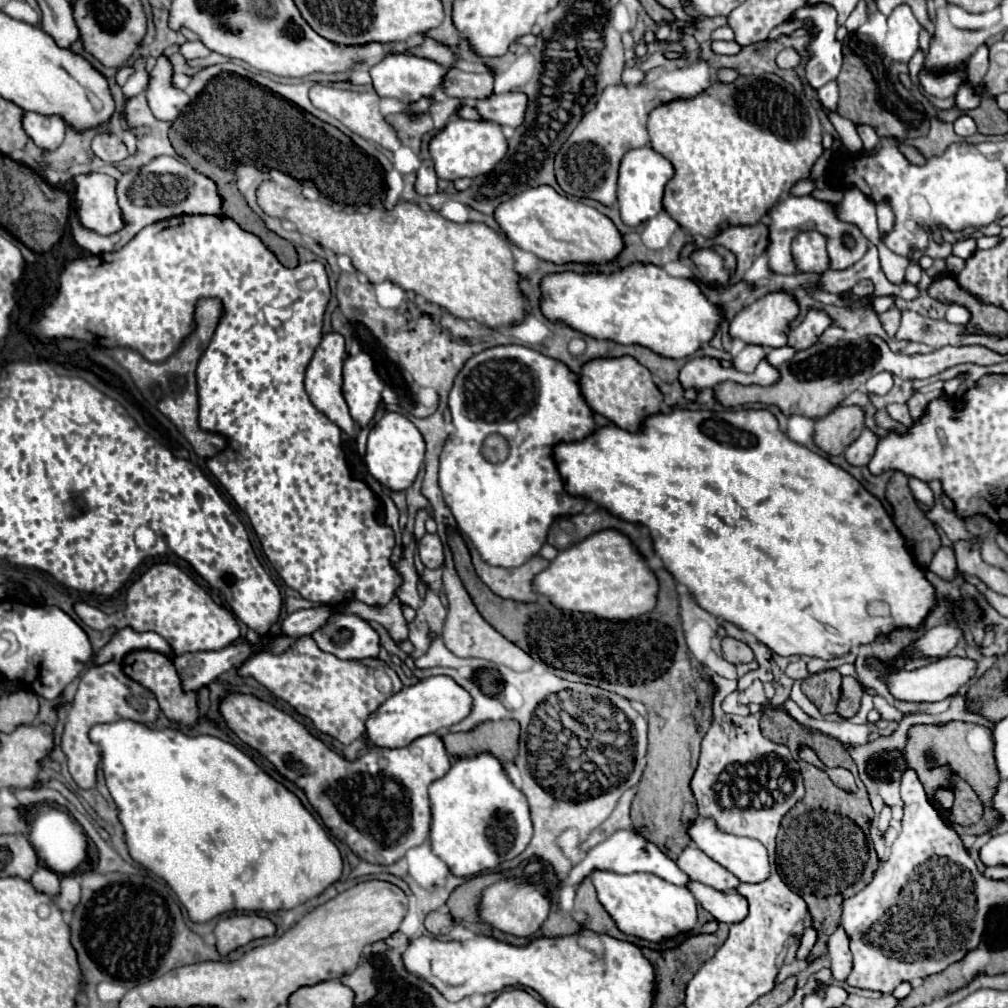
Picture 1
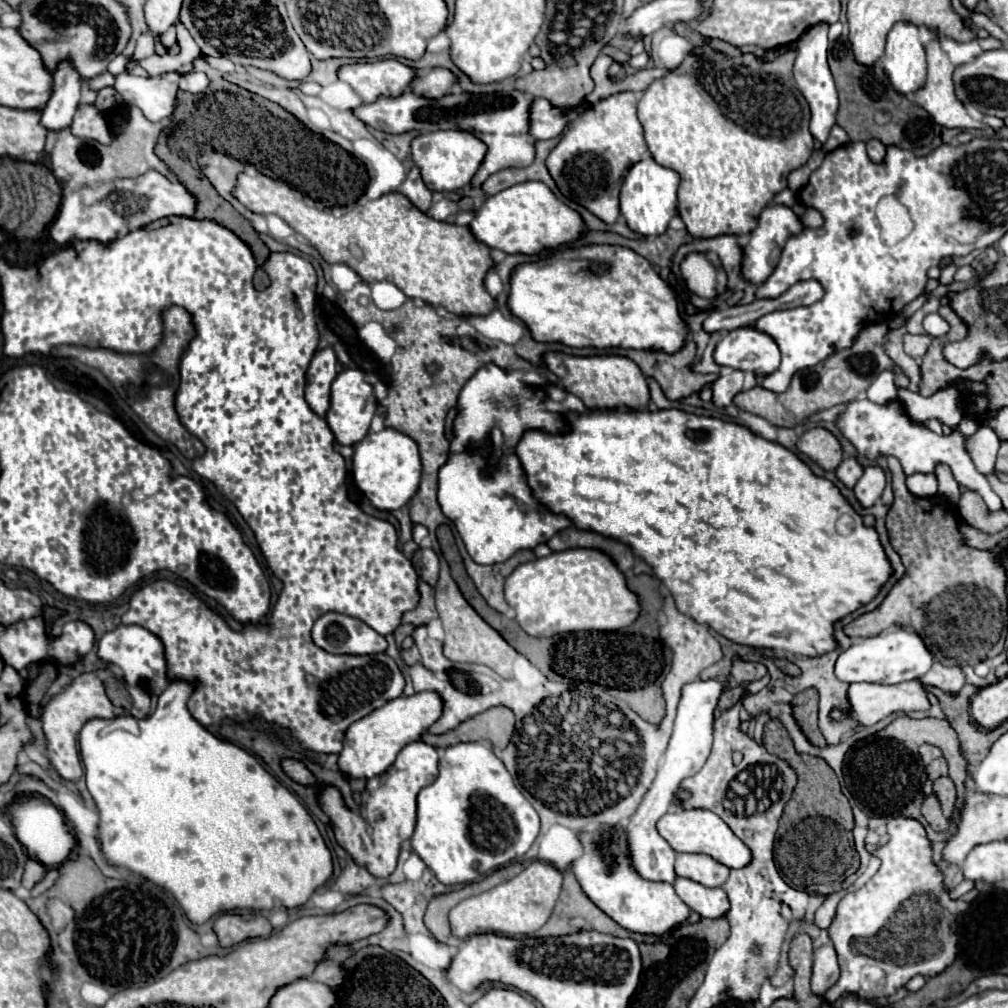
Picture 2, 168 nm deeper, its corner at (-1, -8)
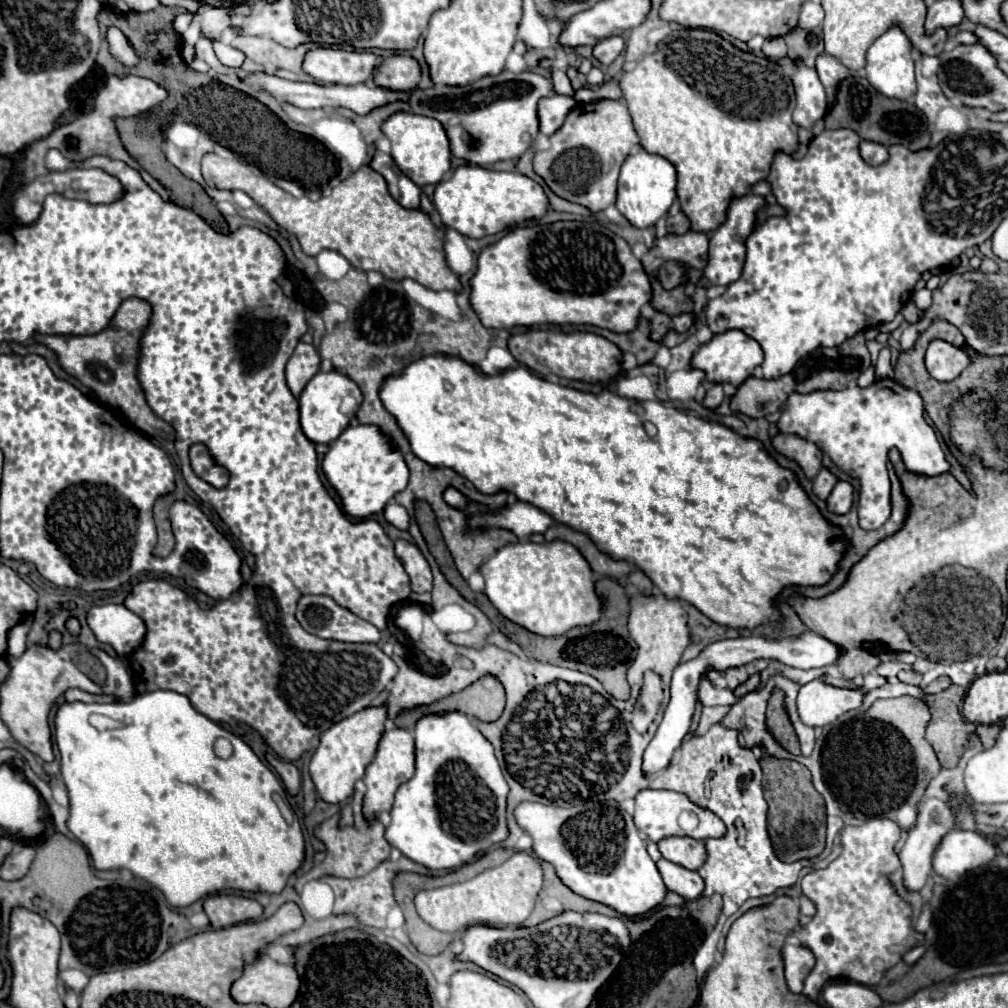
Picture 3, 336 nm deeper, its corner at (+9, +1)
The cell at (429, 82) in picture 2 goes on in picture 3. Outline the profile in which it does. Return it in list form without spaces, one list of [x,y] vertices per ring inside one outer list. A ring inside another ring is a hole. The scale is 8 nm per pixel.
[[[388,56],[382,58],[374,72],[372,80],[376,86],[394,90],[394,92],[408,92],[420,82],[420,66],[412,56]]]

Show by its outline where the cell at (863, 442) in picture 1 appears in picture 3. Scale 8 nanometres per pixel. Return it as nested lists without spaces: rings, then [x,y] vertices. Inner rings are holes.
[[[822,468],[820,474],[818,474],[818,476],[814,478],[814,482],[812,482],[812,492],[814,492],[820,500],[826,500],[828,494],[832,492],[834,484],[836,484],[836,476],[830,474],[826,468]]]

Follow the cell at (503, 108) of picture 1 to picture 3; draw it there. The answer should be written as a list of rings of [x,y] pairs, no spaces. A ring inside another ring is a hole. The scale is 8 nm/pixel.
[[[550,96],[540,100],[538,104],[538,116],[540,116],[540,132],[544,136],[554,134],[566,120],[568,112],[576,106],[576,100],[570,96]]]

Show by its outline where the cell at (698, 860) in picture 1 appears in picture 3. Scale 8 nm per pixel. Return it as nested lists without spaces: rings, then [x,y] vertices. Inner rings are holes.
[[[666,836],[658,842],[658,850],[670,862],[676,862],[688,870],[698,870],[700,864],[706,860],[706,848],[702,840],[694,838],[680,838],[680,836]]]

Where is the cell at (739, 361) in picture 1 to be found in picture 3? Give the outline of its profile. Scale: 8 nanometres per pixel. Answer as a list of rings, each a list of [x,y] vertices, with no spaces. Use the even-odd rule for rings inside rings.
[[[712,384],[710,392],[706,392],[706,398],[704,398],[702,406],[708,408],[708,410],[716,410],[716,408],[722,404],[722,398],[724,398],[722,386],[720,386],[720,384]]]

